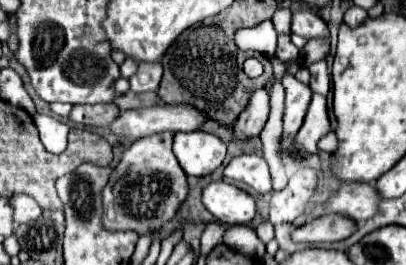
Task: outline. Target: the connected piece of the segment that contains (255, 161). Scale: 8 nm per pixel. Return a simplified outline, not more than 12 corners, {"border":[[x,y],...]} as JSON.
{"border":[[240,154],[224,176],[248,184],[258,194],[272,190],[262,156]]}

